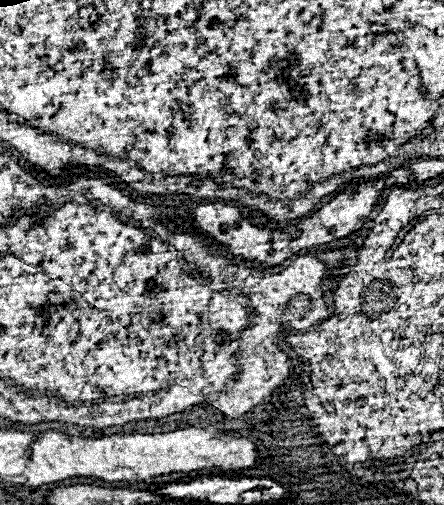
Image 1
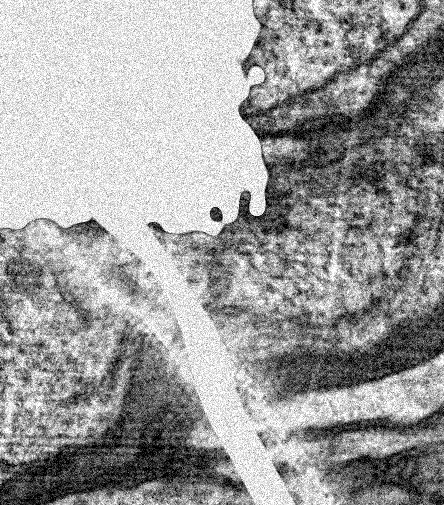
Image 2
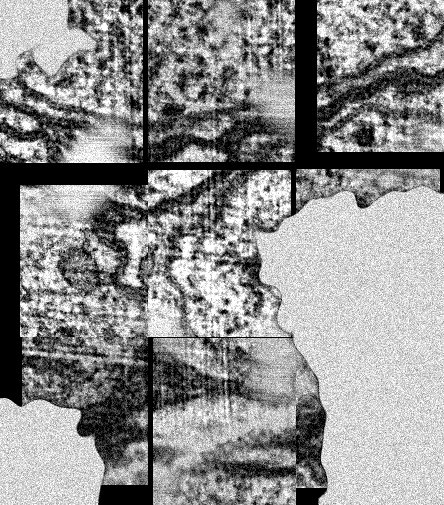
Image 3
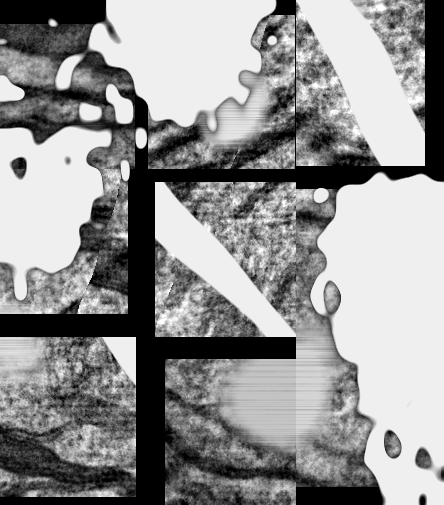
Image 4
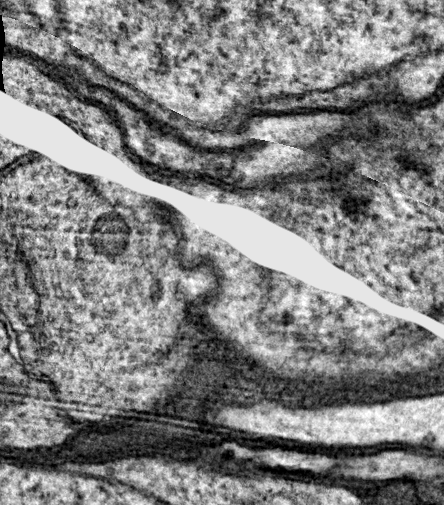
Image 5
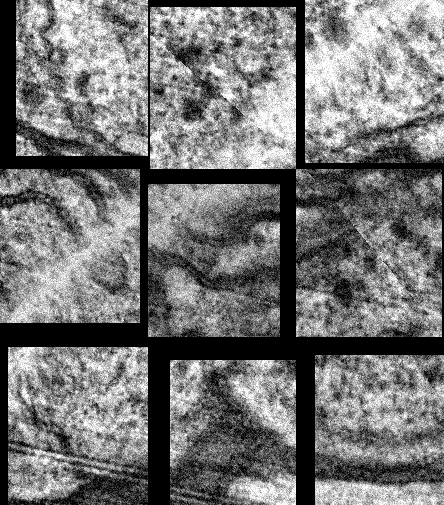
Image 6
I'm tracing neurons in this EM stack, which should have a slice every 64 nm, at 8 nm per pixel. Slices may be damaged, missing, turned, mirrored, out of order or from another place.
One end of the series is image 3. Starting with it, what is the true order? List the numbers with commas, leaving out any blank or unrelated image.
3, 1, 6, 5, 2, 4

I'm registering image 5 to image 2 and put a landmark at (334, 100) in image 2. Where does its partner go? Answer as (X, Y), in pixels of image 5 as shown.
(399, 87)

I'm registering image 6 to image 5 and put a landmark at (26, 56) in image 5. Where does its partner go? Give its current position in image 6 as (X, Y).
(24, 130)

